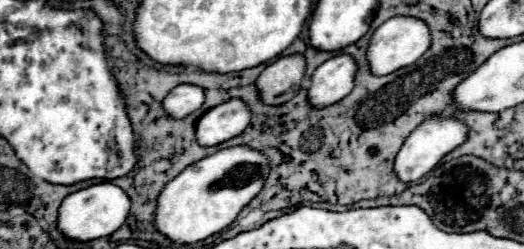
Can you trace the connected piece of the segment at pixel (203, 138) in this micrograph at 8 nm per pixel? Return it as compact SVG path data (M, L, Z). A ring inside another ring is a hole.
M228 99L210 109L196 127L200 145L220 145L240 135L250 125L250 109L242 99Z

